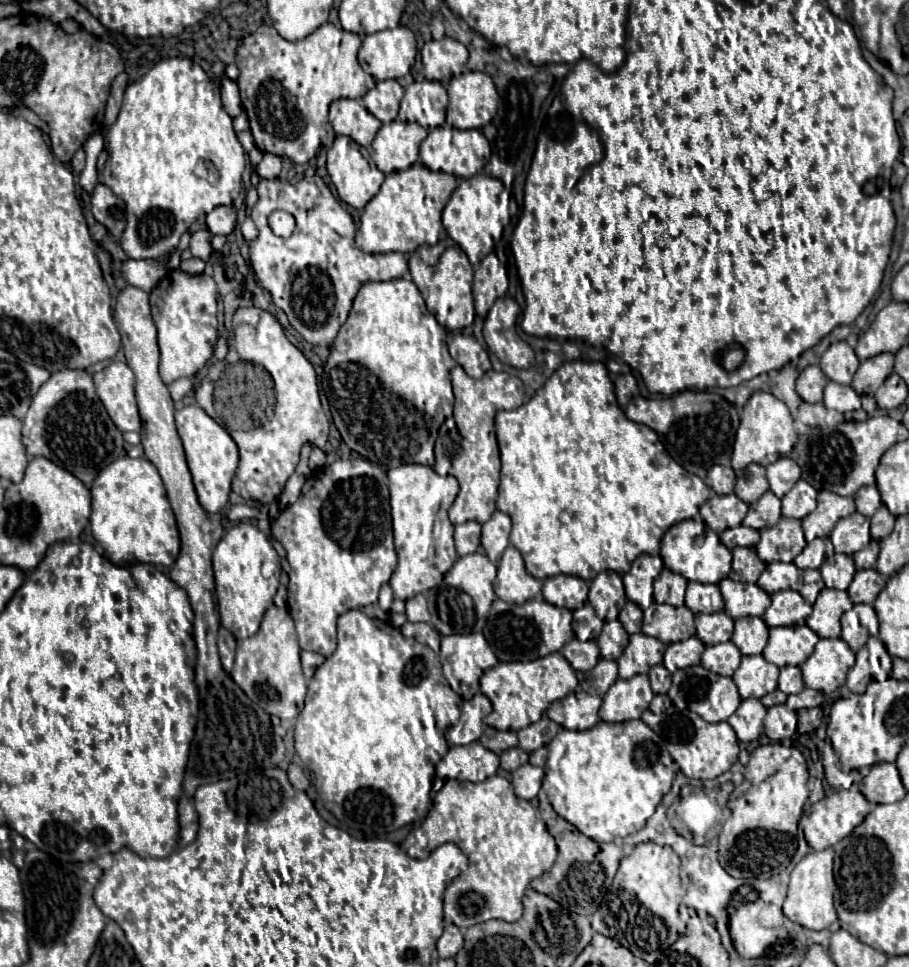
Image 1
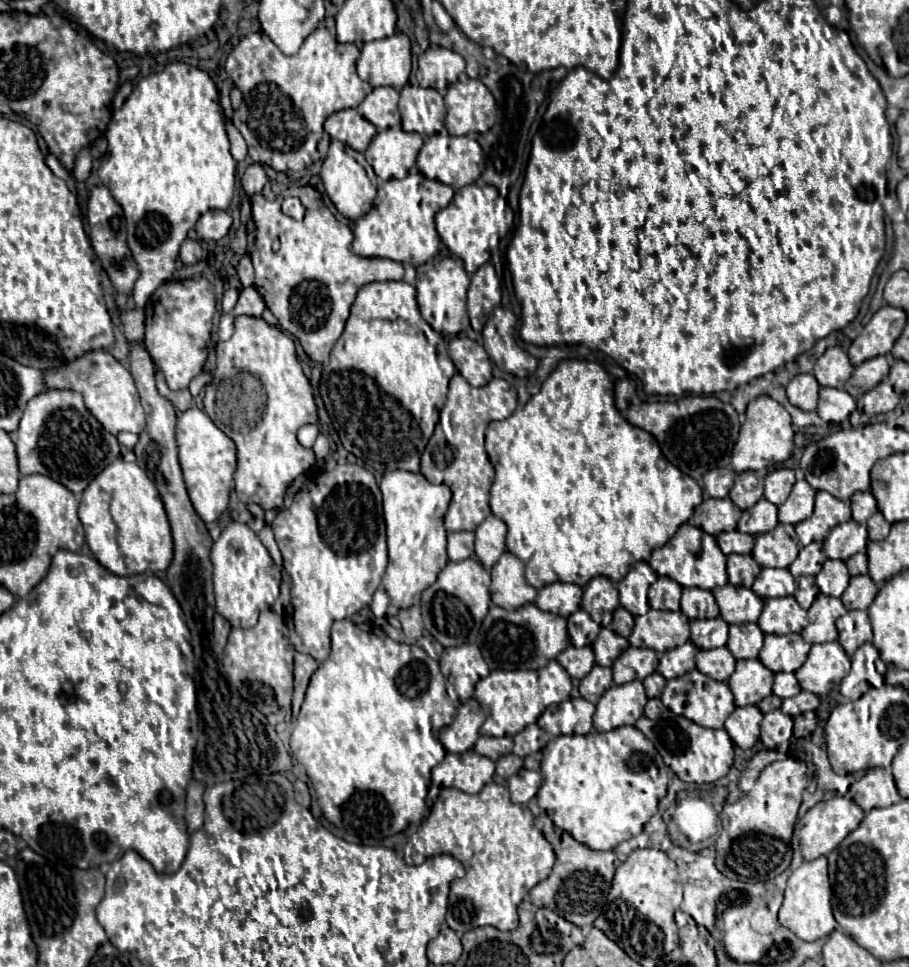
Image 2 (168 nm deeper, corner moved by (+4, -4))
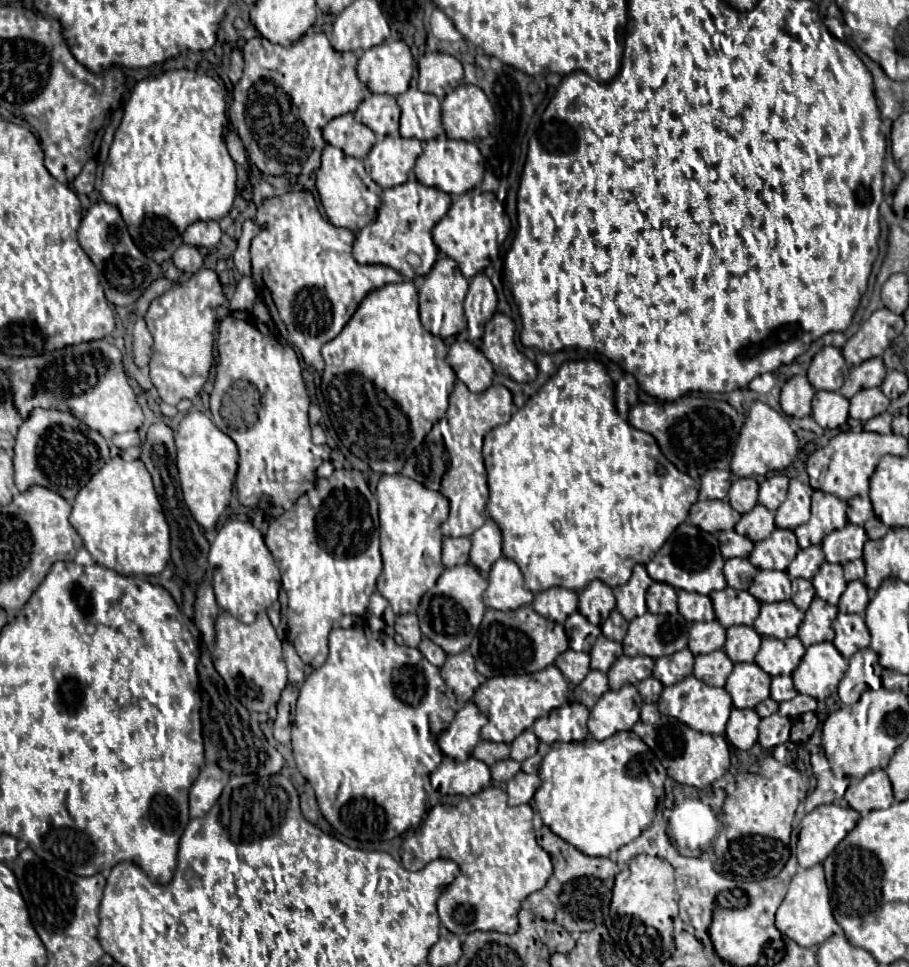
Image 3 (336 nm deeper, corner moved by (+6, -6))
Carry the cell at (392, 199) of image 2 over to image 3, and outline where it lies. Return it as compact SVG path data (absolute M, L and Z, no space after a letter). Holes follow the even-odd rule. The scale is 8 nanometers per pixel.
M408 179L406 183L398 187L390 187L382 191L382 203L378 207L378 217L376 221L368 223L354 241L354 259L358 263L380 263L388 265L408 279L414 279L414 275L426 275L436 257L438 257L438 247L432 241L432 227L446 215L450 207L450 195L436 189L436 187L426 187L416 179ZM416 253L420 257L420 267L414 269L408 261L406 255Z

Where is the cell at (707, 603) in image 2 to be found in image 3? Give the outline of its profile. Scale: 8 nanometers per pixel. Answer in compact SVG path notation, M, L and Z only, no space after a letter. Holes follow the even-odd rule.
M678 591L678 611L686 621L708 621L712 619L712 603L710 597L700 593Z

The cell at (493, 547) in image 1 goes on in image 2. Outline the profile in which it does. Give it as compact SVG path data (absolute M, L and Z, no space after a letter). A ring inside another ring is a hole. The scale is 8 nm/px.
M494 515L486 517L484 523L476 529L476 557L484 565L486 571L492 569L492 565L498 561L498 557L504 553L504 539L506 539L506 523Z

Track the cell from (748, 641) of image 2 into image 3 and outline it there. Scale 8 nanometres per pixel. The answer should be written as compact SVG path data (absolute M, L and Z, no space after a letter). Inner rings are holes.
M728 627L728 637L724 651L734 663L746 661L754 663L754 657L760 649L760 635L754 631L754 627Z

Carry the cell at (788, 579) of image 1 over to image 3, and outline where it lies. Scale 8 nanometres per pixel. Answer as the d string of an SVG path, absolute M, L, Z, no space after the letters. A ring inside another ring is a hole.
M758 571L750 589L760 603L790 599L790 579L786 571Z

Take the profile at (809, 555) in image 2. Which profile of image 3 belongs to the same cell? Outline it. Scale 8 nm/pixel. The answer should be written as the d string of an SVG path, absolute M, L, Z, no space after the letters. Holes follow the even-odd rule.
M812 545L812 547L806 547L806 549L798 551L798 555L794 557L794 561L786 569L786 573L788 573L790 579L798 579L798 577L812 579L824 561L826 559L824 559L822 547L820 545Z

